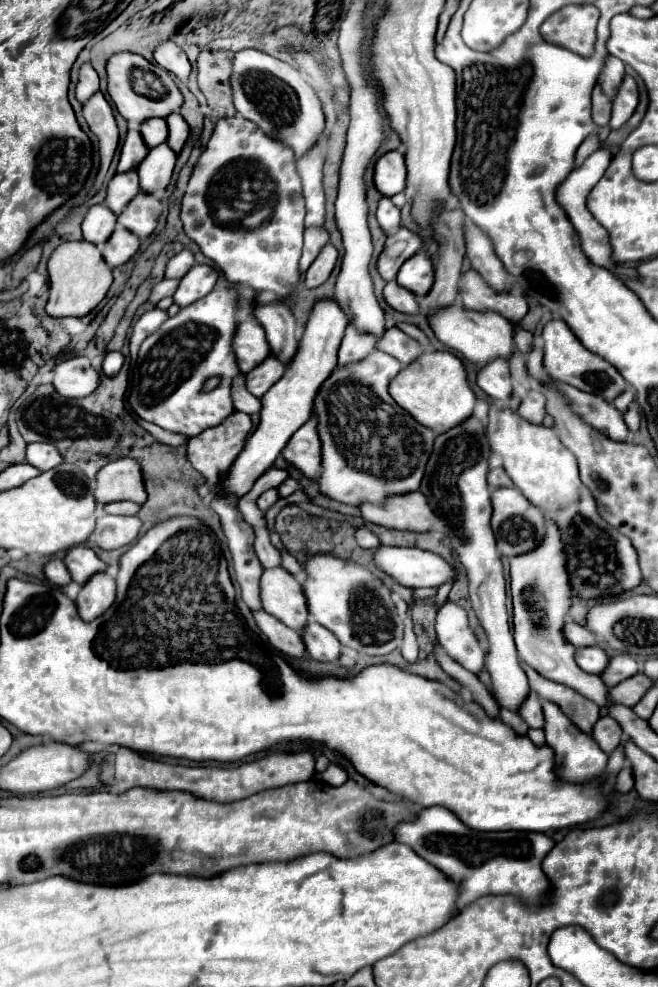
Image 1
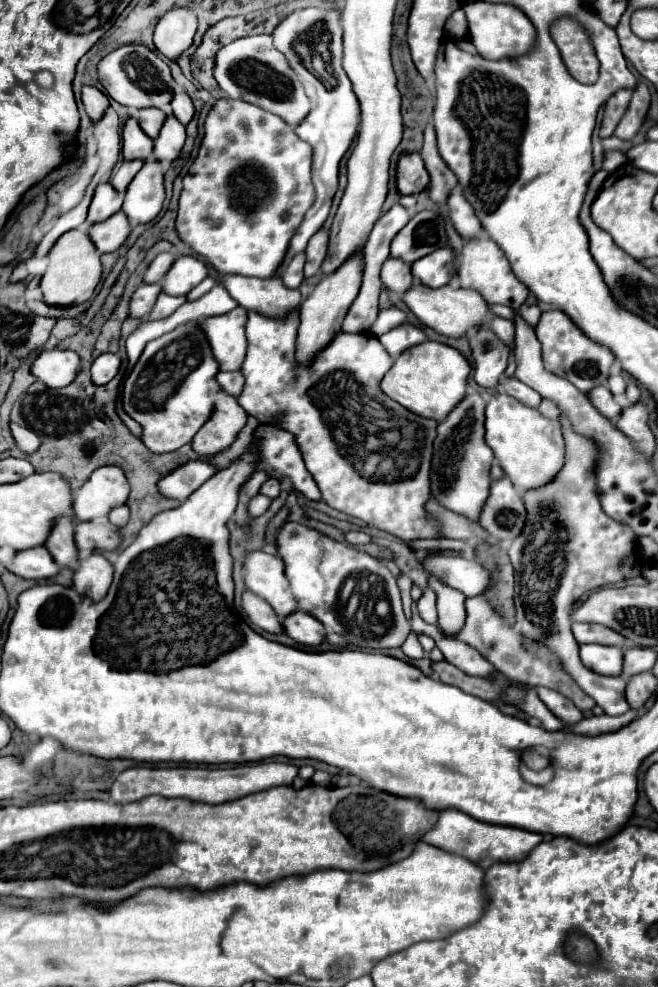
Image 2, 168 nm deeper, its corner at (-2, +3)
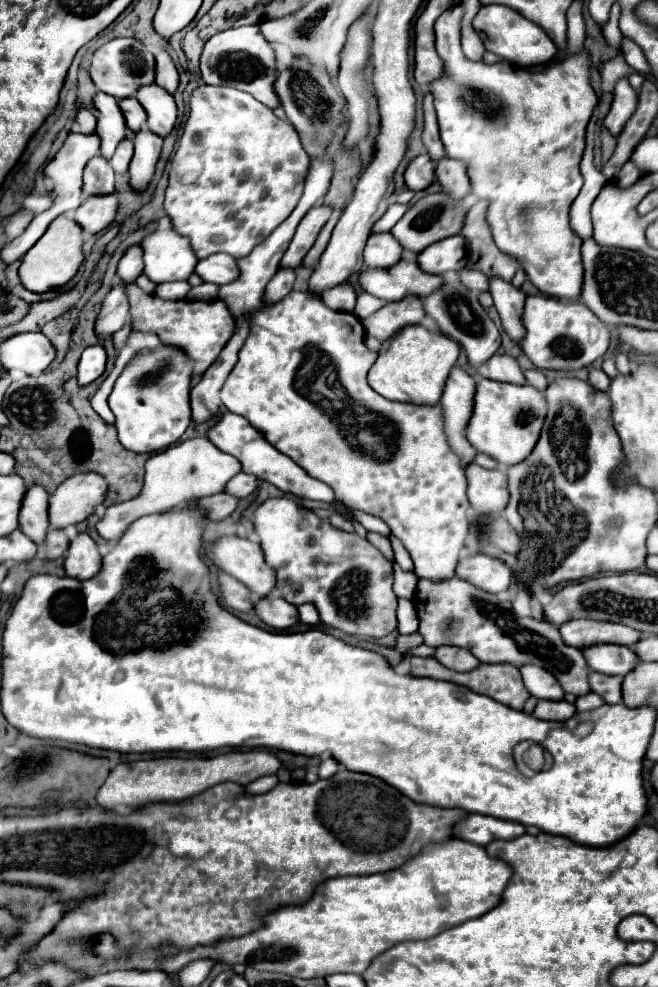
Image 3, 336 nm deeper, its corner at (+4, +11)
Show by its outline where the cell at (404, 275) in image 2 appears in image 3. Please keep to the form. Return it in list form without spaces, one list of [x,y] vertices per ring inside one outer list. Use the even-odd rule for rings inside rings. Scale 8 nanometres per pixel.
[[[390,232],[372,234],[368,238],[364,250],[364,264],[368,268],[392,268],[392,264],[396,264],[396,260],[400,258],[402,258],[402,246]]]

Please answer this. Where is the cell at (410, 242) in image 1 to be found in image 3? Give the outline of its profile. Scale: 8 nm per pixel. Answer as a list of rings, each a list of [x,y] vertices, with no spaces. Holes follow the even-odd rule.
[[[438,192],[438,194],[428,194],[428,196],[420,198],[414,206],[410,206],[408,212],[398,220],[396,228],[392,228],[392,234],[396,236],[396,240],[400,242],[400,246],[404,250],[418,254],[426,246],[458,234],[462,228],[462,222],[464,222],[464,202],[452,200],[448,194]]]

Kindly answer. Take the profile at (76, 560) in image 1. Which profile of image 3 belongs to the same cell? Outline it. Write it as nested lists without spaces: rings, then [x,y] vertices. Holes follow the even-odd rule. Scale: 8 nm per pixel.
[[[34,484],[28,488],[22,502],[20,530],[38,546],[44,546],[48,528],[48,492]]]

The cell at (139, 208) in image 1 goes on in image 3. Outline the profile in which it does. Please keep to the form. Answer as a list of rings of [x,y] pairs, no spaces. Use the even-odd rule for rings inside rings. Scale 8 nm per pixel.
[[[142,128],[140,132],[134,134],[134,158],[130,162],[130,188],[134,192],[144,192],[152,178],[154,178],[154,170],[156,170],[156,162],[162,150],[162,138],[156,136],[154,132]]]

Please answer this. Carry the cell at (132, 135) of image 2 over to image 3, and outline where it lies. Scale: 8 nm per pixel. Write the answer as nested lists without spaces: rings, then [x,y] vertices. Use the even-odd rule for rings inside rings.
[[[98,92],[94,98],[94,108],[100,112],[98,126],[96,126],[96,132],[102,140],[100,154],[110,160],[114,156],[116,144],[120,144],[124,136],[128,136],[128,126],[124,124],[124,114],[120,112],[116,98],[104,92]]]

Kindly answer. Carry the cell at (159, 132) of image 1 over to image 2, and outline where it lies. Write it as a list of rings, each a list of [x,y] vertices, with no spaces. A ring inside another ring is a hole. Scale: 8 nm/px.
[[[144,108],[138,112],[140,128],[154,140],[158,138],[158,132],[162,128],[162,120],[166,120],[166,114],[160,108]]]

